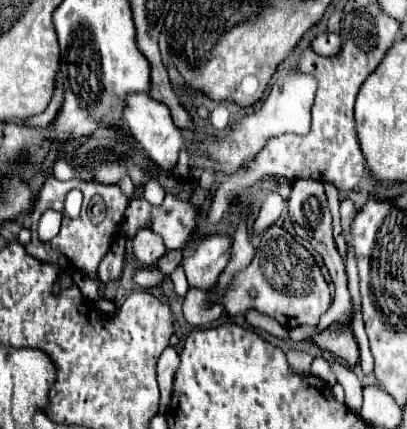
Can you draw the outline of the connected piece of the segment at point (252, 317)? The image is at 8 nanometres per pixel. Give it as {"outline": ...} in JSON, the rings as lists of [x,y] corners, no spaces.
{"outline":[[[249,310],[249,312],[245,314],[245,318],[247,318],[247,322],[249,322],[251,326],[255,326],[255,328],[259,328],[259,330],[265,330],[265,332],[281,338],[281,340],[289,340],[289,330],[283,328],[281,324],[277,324],[273,318],[267,318],[267,316],[263,316],[263,314],[255,312],[255,310]]]}

